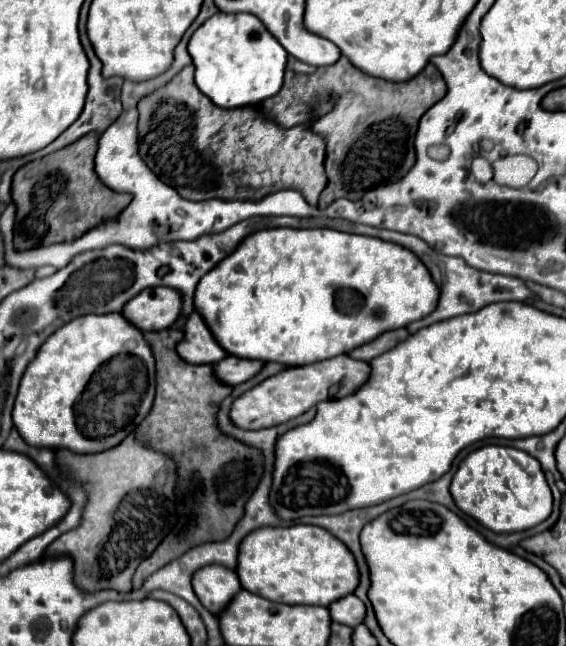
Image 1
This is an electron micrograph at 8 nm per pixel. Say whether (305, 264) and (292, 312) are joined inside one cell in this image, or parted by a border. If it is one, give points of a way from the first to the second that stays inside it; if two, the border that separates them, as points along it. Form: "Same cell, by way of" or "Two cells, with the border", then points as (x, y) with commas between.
Same cell, by way of (305, 284), (294, 294)

